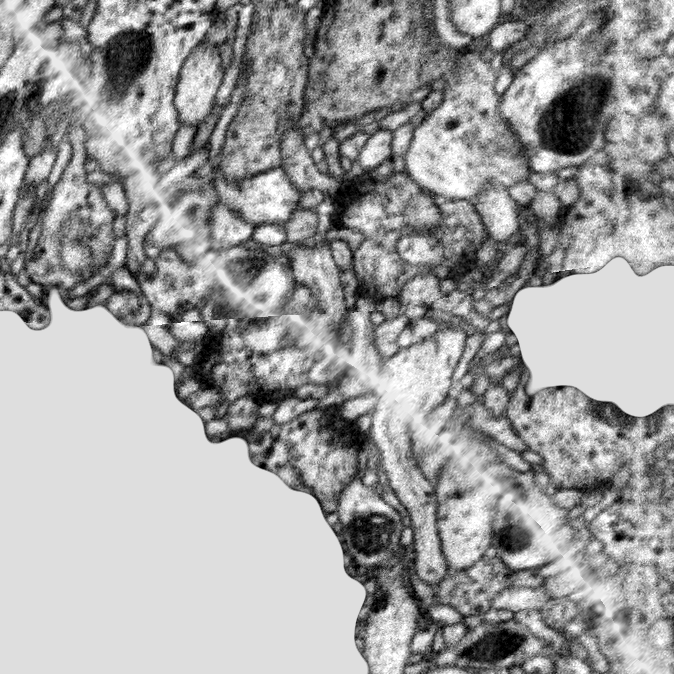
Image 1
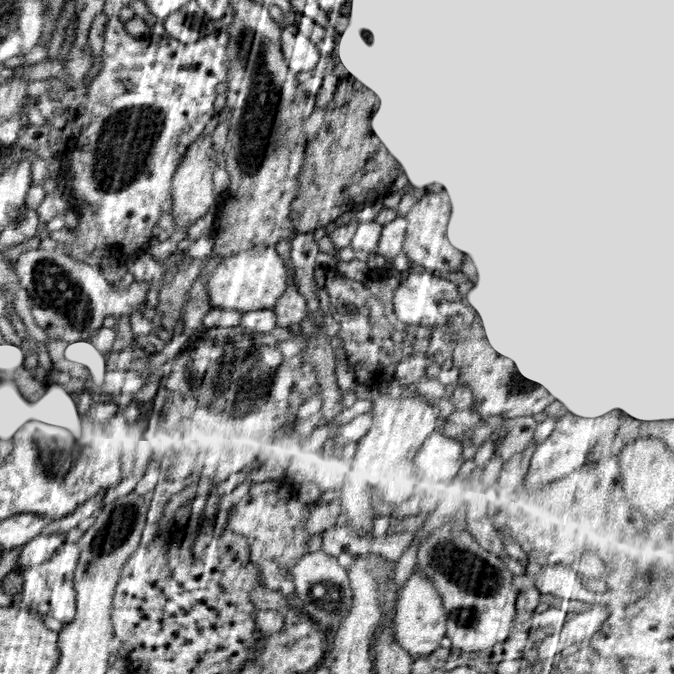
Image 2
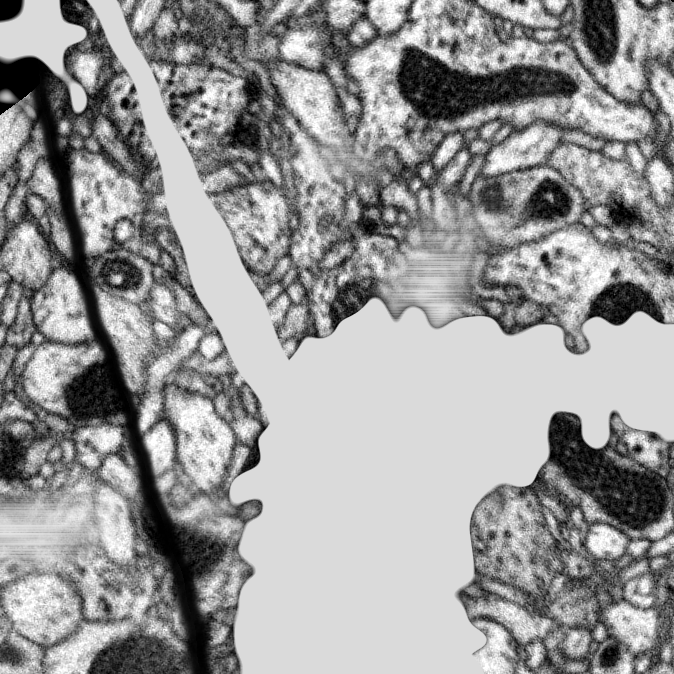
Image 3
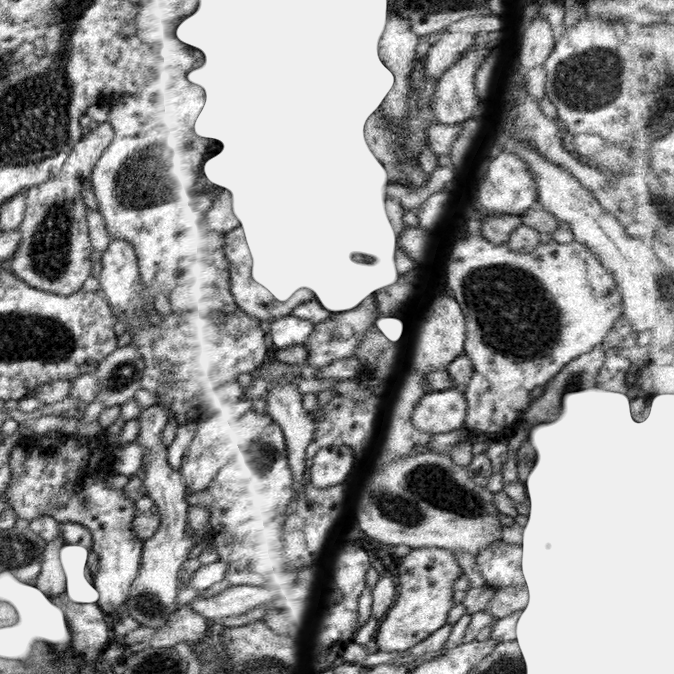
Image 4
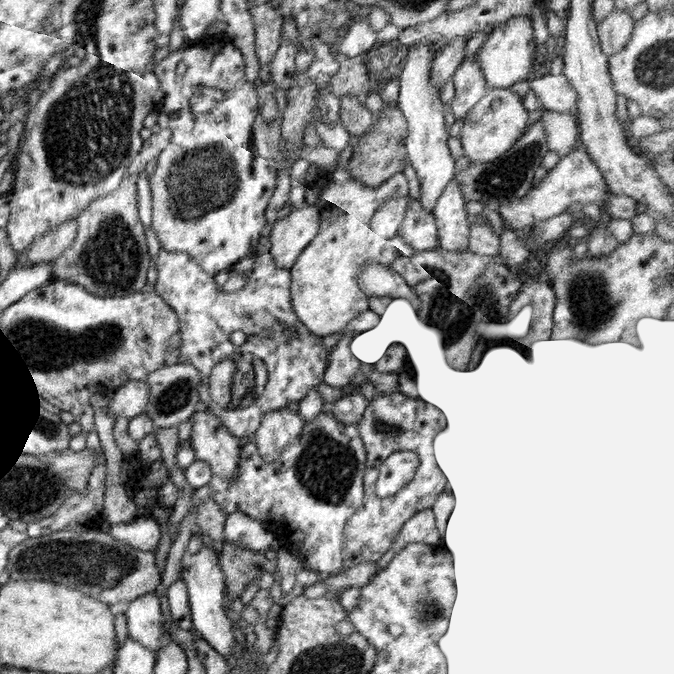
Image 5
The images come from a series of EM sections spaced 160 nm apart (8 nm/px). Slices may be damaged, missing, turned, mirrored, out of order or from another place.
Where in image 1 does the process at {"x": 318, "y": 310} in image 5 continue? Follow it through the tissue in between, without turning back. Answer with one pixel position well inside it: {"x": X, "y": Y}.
{"x": 269, "y": 197}

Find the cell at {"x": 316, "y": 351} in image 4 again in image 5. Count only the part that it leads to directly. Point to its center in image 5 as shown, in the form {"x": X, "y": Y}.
{"x": 375, "y": 281}

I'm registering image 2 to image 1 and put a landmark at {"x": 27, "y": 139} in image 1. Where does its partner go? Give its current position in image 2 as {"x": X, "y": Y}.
{"x": 14, "y": 188}

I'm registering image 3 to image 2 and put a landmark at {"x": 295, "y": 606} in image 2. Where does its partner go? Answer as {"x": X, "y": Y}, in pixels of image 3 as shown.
{"x": 117, "y": 239}

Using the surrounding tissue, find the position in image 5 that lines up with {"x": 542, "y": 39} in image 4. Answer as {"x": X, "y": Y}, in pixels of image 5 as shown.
{"x": 617, "y": 28}

